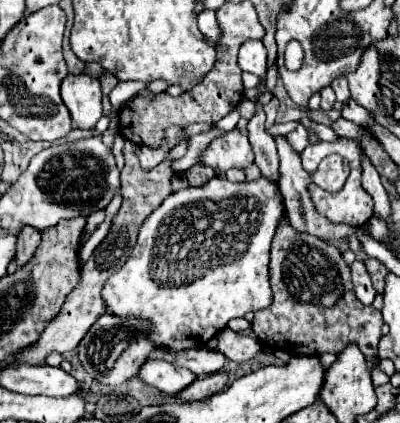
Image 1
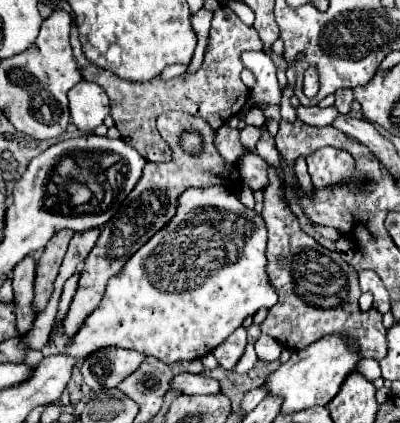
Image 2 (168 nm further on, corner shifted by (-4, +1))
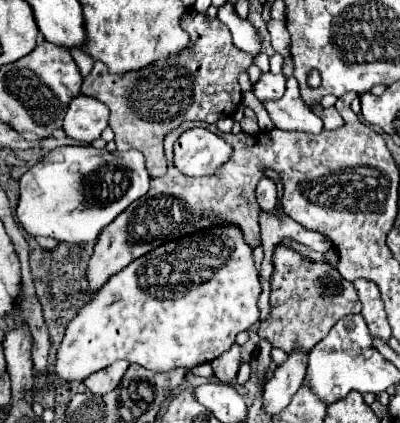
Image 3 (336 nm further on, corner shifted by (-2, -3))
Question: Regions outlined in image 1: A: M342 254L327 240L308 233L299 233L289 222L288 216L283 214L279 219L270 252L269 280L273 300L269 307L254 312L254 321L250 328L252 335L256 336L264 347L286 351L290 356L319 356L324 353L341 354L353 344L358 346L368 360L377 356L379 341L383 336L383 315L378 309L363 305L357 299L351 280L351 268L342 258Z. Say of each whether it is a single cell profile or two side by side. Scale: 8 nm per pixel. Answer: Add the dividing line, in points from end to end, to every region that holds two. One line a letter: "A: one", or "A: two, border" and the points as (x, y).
A: one

